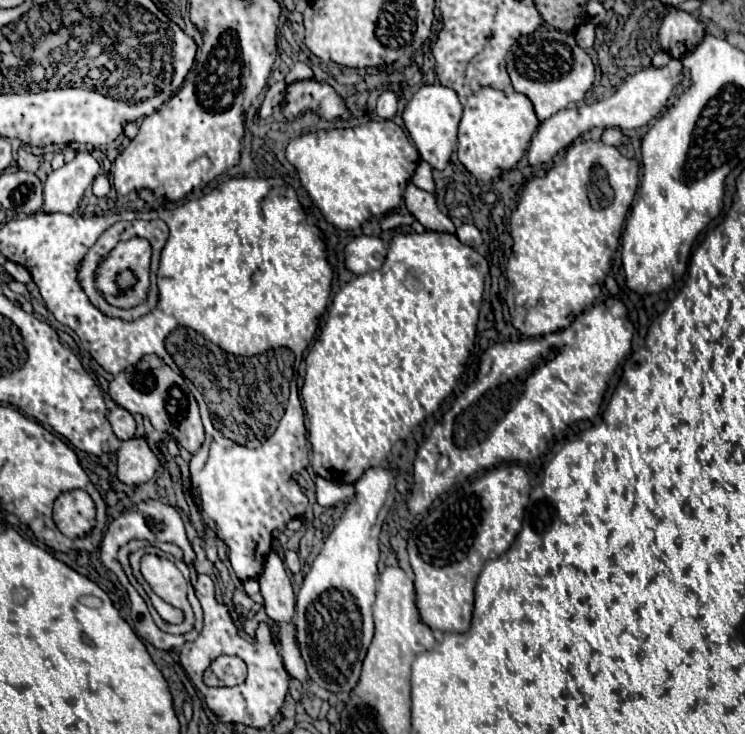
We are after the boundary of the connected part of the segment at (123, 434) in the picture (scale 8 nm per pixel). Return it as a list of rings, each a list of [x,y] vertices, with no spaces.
[[[114,406],[114,408],[110,410],[108,422],[110,422],[114,434],[116,434],[120,440],[128,440],[128,438],[132,438],[134,432],[136,432],[136,422],[134,422],[132,414],[130,414],[126,408],[122,408],[122,406]]]

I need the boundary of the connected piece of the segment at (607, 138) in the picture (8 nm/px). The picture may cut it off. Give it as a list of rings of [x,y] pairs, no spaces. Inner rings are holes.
[[[606,128],[606,130],[602,130],[602,136],[600,136],[600,140],[604,142],[604,144],[612,144],[612,146],[618,146],[618,144],[624,144],[624,142],[628,142],[628,136],[624,136],[620,130],[616,130],[616,128]]]

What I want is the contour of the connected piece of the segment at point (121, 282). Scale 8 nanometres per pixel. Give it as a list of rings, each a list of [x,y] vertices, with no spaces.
[[[124,270],[124,272],[120,272],[120,274],[116,276],[116,282],[118,282],[120,292],[128,292],[128,290],[136,284],[136,276],[134,276],[132,270]]]

